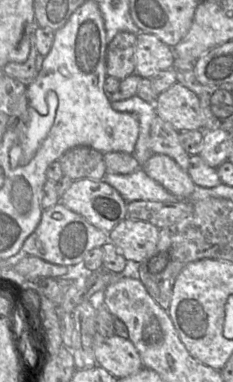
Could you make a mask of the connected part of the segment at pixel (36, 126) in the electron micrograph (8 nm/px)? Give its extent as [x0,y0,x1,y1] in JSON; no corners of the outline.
[18,109,56,166]

